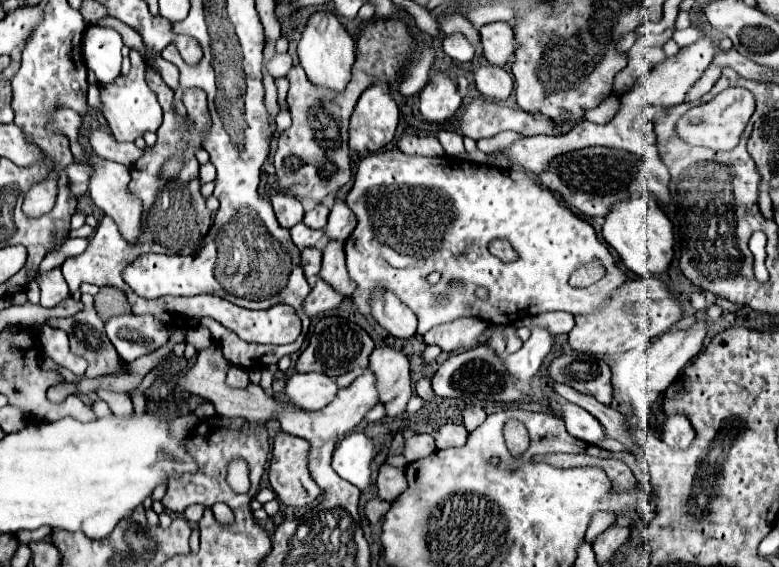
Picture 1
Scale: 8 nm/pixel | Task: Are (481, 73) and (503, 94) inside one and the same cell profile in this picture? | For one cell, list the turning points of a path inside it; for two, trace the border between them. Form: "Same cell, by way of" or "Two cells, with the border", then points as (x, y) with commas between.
Same cell, by way of (492, 83)

